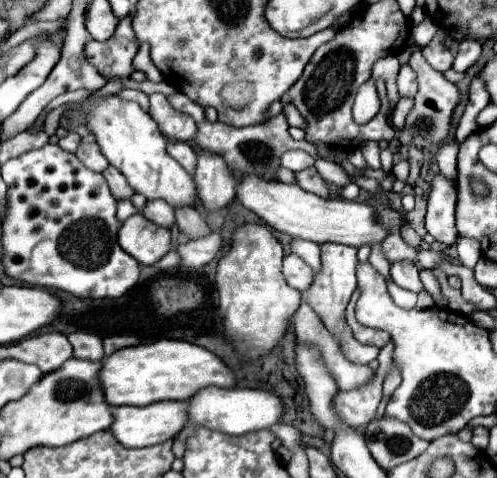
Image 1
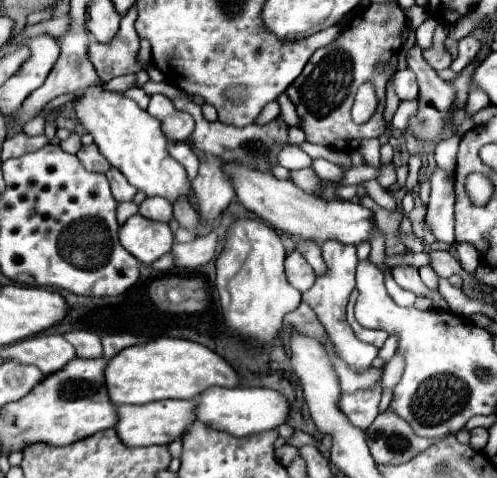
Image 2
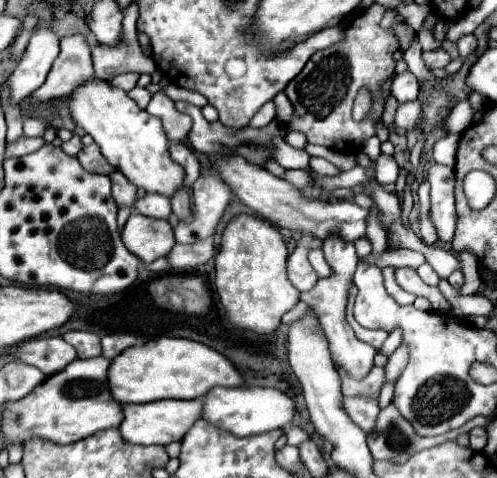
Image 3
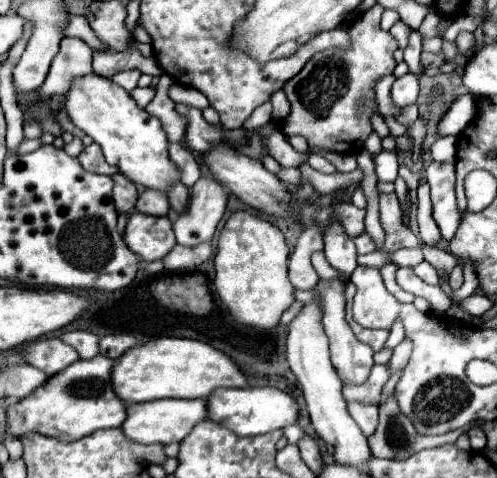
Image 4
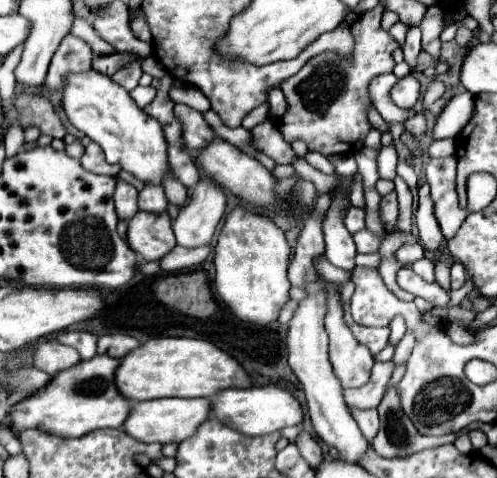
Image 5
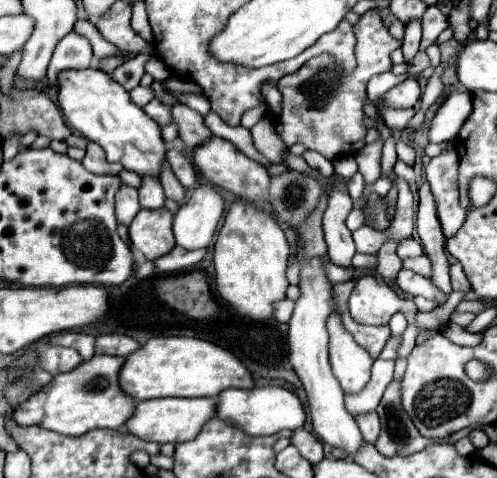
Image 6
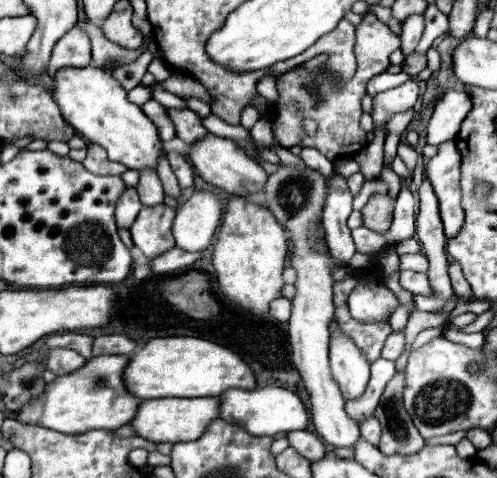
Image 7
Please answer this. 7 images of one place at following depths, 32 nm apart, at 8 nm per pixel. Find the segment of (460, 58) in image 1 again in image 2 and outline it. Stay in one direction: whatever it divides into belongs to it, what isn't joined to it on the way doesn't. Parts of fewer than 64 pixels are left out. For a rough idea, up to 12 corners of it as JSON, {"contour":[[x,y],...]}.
{"contour":[[466,36],[458,44],[454,72],[462,72],[480,52],[480,42]]}

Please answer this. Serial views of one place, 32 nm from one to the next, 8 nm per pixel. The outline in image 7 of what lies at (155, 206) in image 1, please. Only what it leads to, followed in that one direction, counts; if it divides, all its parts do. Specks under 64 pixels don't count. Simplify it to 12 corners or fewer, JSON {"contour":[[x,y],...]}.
{"contour":[[140,172],[136,186],[144,206],[164,202],[162,184],[156,172]]}

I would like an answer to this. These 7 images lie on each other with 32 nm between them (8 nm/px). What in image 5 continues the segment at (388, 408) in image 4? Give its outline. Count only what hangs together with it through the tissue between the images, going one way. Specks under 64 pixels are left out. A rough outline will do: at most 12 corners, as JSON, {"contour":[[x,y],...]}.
{"contour":[[396,388],[380,406],[370,442],[384,458],[406,458],[454,442],[456,434],[424,436],[402,412]]}

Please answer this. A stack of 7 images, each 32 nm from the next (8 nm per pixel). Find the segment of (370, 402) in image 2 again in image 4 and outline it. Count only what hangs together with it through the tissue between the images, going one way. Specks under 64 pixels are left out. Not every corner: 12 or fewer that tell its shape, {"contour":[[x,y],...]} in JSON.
{"contour":[[346,402],[350,416],[370,436],[378,426],[378,406]]}

